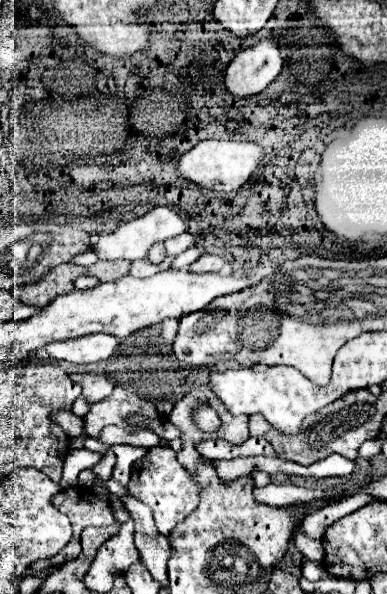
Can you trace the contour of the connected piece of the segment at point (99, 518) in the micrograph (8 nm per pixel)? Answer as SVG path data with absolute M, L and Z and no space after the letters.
M70 486L60 490L58 494L52 496L52 504L70 518L74 528L68 558L76 558L80 532L86 526L108 526L112 524L112 518L114 518L108 498L98 496L92 488L86 488L86 486Z

